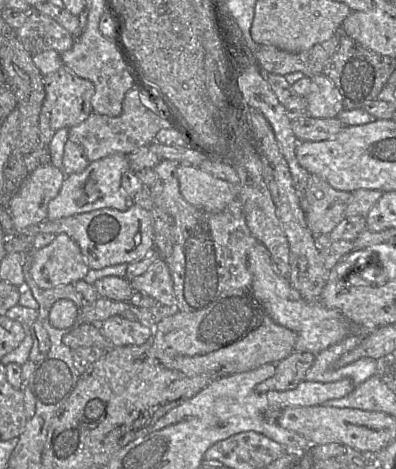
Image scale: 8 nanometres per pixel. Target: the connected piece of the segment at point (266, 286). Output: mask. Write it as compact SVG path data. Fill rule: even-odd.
M259 241L250 249L247 258L248 269L252 274L251 290L255 298L262 304L271 319L277 324L286 327L297 334L294 351L311 352L318 354L333 344L342 341L345 337L355 332L356 329L342 313L327 308L320 299L317 301L306 301L299 292L294 289L288 278L281 277L276 271L267 248Z

